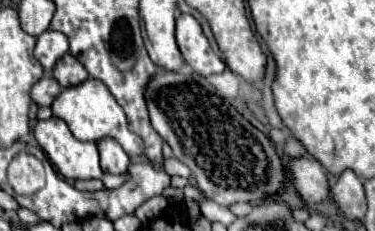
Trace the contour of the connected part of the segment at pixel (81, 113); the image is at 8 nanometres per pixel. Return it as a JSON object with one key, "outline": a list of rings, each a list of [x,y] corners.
{"outline":[[[87,79],[77,87],[67,87],[61,91],[61,95],[51,103],[51,111],[55,117],[63,119],[71,133],[79,139],[79,141],[99,141],[105,137],[113,137],[129,157],[137,157],[143,153],[143,141],[141,137],[137,137],[135,133],[129,131],[127,127],[127,119],[123,109],[119,107],[119,103],[115,101],[115,97],[109,93],[109,89],[105,87],[103,81],[97,79]]]}

